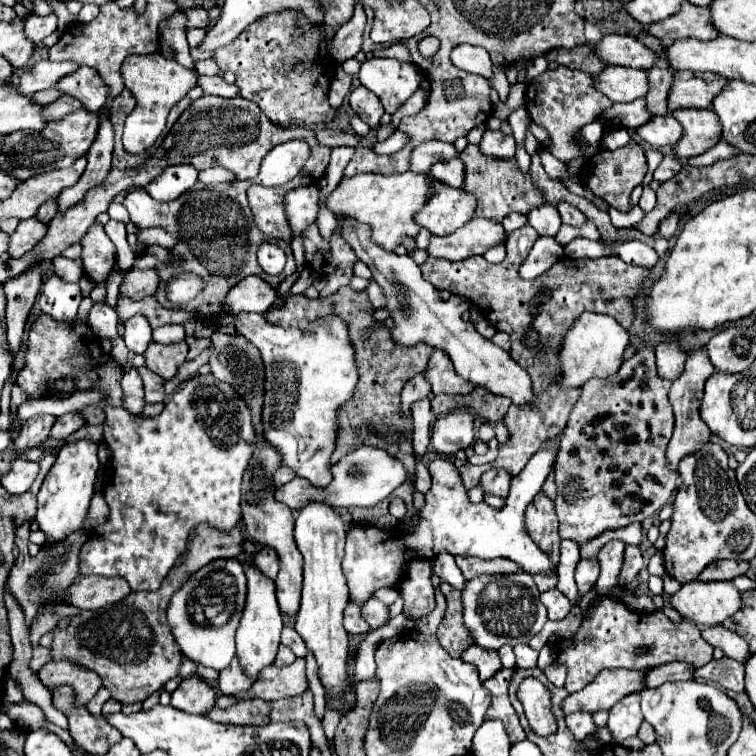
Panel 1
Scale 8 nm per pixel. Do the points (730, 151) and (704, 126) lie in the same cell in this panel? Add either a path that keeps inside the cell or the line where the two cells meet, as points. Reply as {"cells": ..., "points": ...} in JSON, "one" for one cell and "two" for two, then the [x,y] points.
{"cells":"two","points":[[684,162],[691,157],[701,156],[705,151],[712,149],[713,145],[722,140]]}

